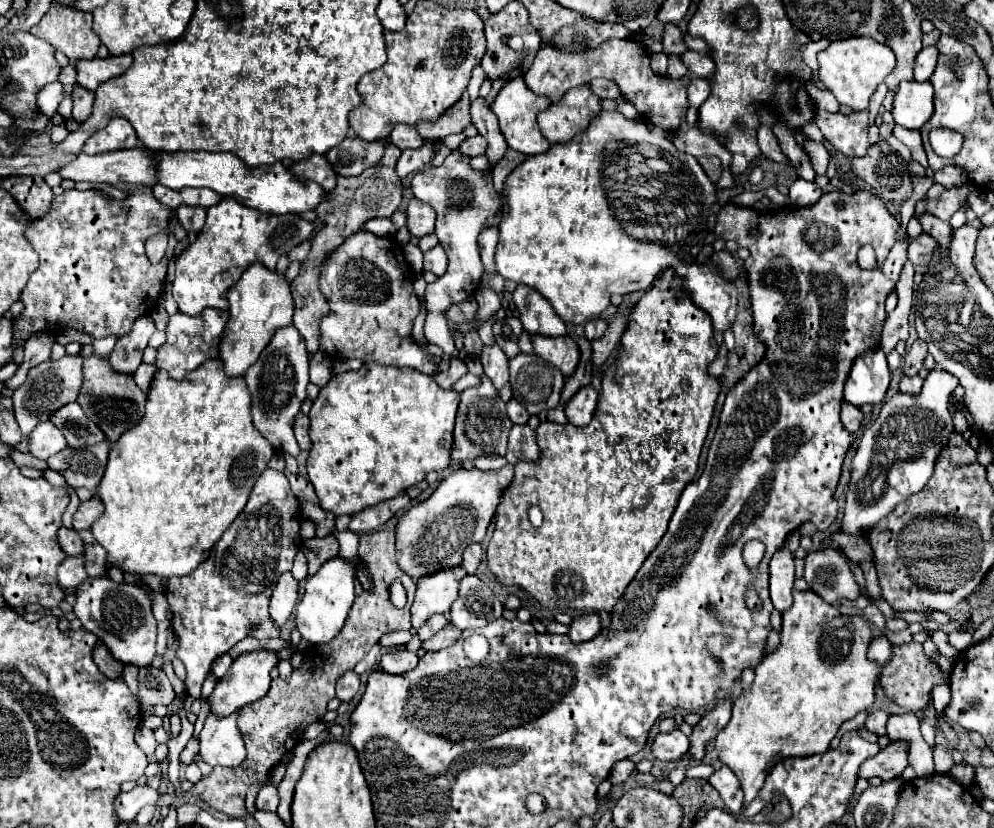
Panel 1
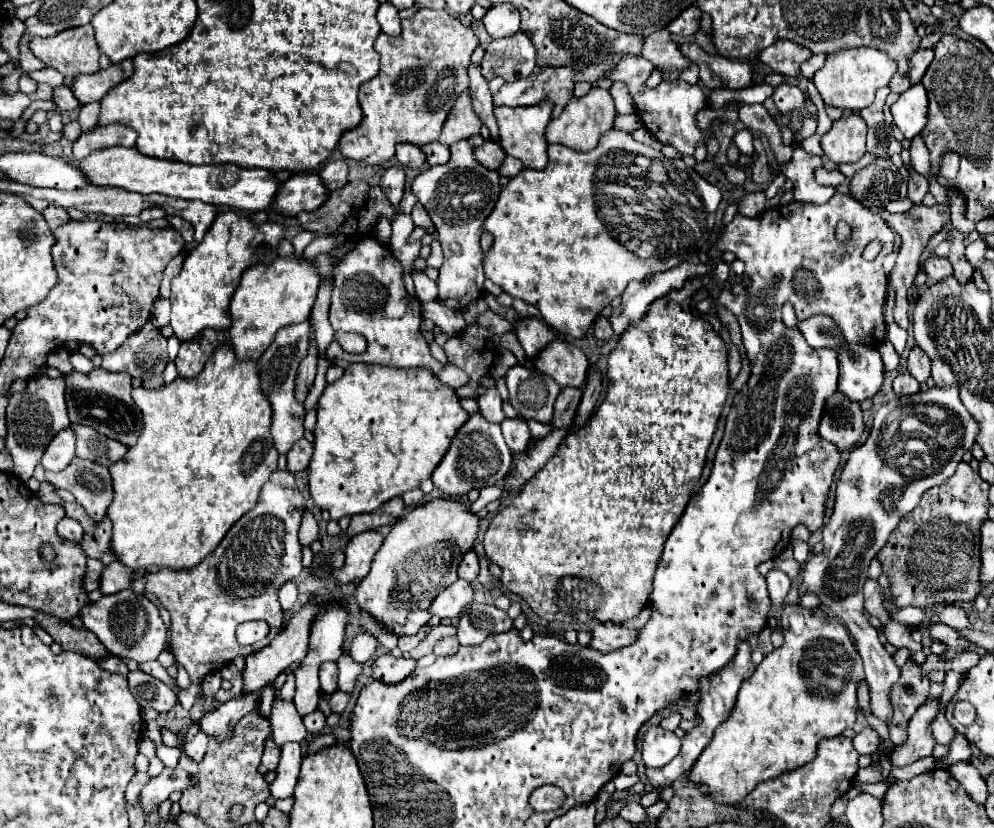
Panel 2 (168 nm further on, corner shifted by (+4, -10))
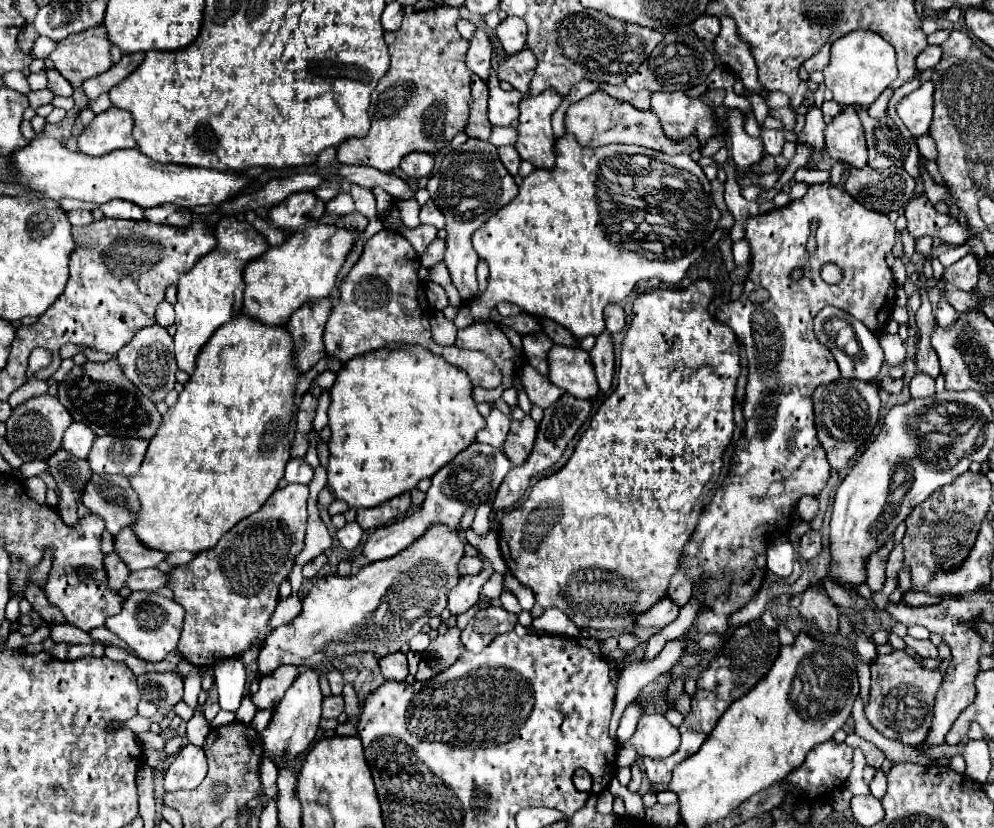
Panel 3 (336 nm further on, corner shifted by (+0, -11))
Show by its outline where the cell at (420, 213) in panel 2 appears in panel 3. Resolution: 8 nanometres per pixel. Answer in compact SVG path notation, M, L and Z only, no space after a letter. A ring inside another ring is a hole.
M428 201L422 209L420 209L420 221L426 225L434 225L436 229L444 229L444 215L442 211L434 205L434 201Z

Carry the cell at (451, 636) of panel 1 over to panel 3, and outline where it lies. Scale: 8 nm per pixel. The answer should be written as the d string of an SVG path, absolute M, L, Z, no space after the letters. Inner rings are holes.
M450 627L444 635L438 635L432 639L422 663L418 665L416 679L418 681L428 681L432 673L442 673L446 667L452 665L456 655L462 655L464 647L460 643L460 629Z

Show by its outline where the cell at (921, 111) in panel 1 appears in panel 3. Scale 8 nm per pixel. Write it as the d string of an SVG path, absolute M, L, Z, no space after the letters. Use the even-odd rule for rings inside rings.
M926 81L896 105L898 117L914 137L928 133L932 123L932 103L934 103L934 83Z

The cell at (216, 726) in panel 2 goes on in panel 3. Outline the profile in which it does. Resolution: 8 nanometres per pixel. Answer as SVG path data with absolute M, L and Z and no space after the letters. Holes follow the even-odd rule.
M278 667L272 675L264 675L260 681L258 693L252 695L258 709L274 709L276 703L284 697L284 691L294 683L298 667Z

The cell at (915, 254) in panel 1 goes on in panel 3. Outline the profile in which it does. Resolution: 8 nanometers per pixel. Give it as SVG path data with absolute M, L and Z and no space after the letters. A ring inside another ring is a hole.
M972 253L964 255L960 261L944 269L944 279L952 283L956 289L962 289L962 291L974 289L978 281L978 259Z

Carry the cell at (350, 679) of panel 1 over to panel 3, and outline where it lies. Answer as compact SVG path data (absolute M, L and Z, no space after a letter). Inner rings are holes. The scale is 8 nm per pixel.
M328 695L324 697L324 703L322 703L322 717L324 719L330 719L330 717L338 717L340 713L344 711L344 699L342 695Z

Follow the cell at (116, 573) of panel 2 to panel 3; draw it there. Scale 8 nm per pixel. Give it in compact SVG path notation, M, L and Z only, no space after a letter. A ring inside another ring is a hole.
M142 569L134 571L128 577L128 587L132 591L158 591L168 585L168 573L162 573L160 569Z

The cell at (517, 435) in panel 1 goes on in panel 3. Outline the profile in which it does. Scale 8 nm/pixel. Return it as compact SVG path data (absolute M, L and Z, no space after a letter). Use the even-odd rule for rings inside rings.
M604 331L602 335L598 335L594 349L590 351L594 369L596 369L596 379L600 387L608 387L612 385L612 377L614 377L614 345L612 345L612 335L610 331Z

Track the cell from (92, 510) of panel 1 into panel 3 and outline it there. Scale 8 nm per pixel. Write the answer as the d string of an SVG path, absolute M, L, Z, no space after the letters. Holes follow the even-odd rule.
M130 527L122 529L116 535L114 547L116 547L114 551L122 557L124 563L128 563L128 567L132 571L146 569L146 567L158 567L168 557L162 551L152 551L150 547L144 547L140 541L136 541L136 535Z

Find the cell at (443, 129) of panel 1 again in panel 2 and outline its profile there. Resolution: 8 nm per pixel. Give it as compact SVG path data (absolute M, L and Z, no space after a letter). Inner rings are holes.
M464 90L464 94L460 94L456 104L452 106L438 142L444 146L450 146L454 142L476 136L480 132L480 128L482 128L482 122L478 120L478 116L472 110L472 100L470 100L468 90Z

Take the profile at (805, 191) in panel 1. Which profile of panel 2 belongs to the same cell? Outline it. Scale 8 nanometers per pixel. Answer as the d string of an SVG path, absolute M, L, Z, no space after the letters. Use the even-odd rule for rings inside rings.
M794 148L792 160L780 168L780 172L792 180L794 200L808 204L826 204L834 196L834 188L824 188L814 182L814 168L822 166L822 158L806 154L802 148Z

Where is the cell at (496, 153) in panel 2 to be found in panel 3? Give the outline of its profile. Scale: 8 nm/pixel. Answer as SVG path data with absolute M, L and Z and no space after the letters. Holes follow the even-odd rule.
M506 145L506 147L500 147L498 149L500 151L500 159L502 159L502 163L504 163L504 167L512 173L512 175L516 175L518 173L518 151L516 151L516 147L514 145Z

